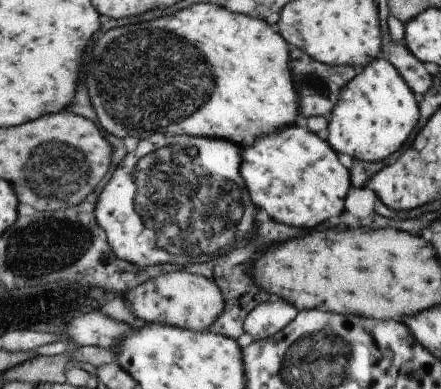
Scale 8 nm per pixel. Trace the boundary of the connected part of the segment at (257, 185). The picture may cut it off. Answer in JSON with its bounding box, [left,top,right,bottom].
[238,126,351,228]

